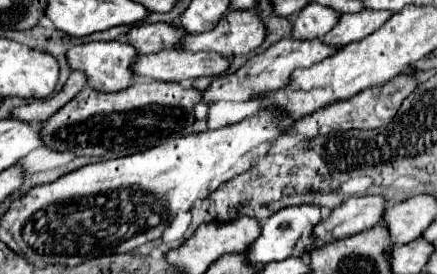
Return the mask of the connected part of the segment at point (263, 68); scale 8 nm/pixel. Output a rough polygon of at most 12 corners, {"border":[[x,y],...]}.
{"border":[[282,39],[236,73],[216,77],[202,99],[250,101],[282,89],[298,67],[334,47]]}

